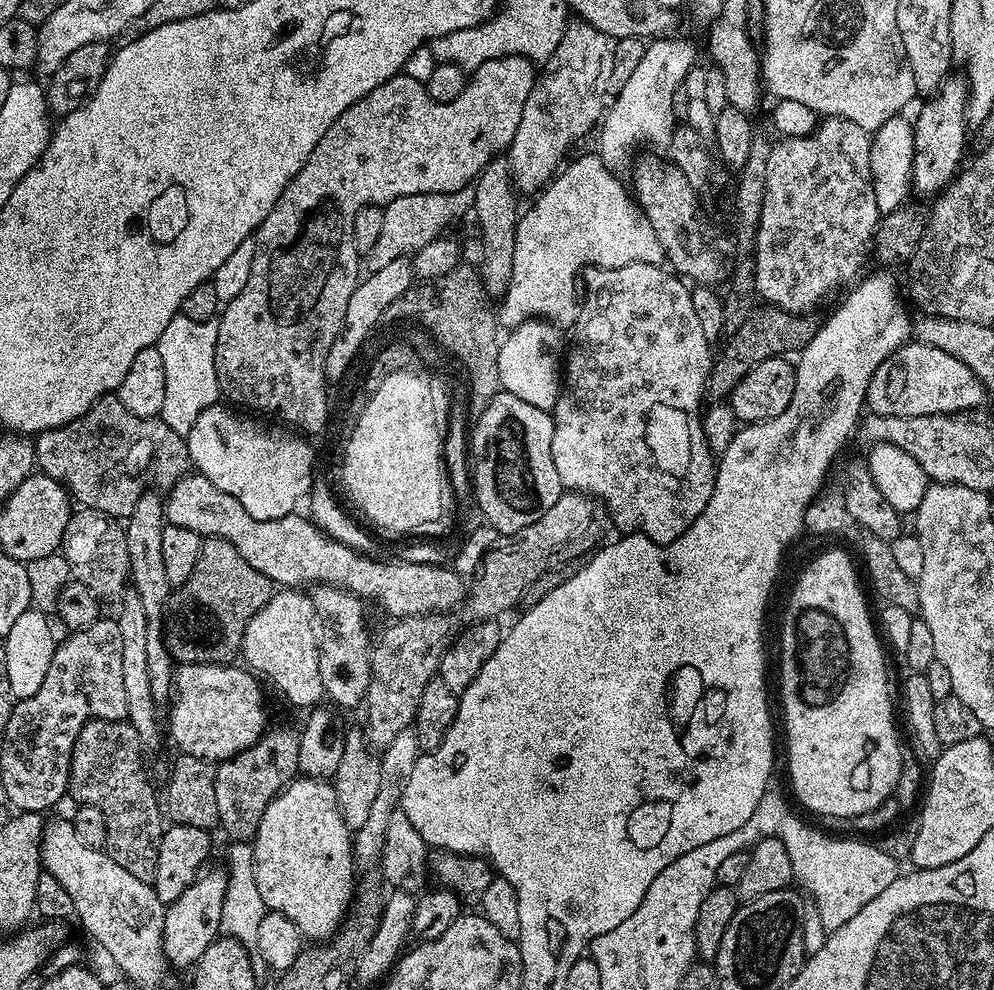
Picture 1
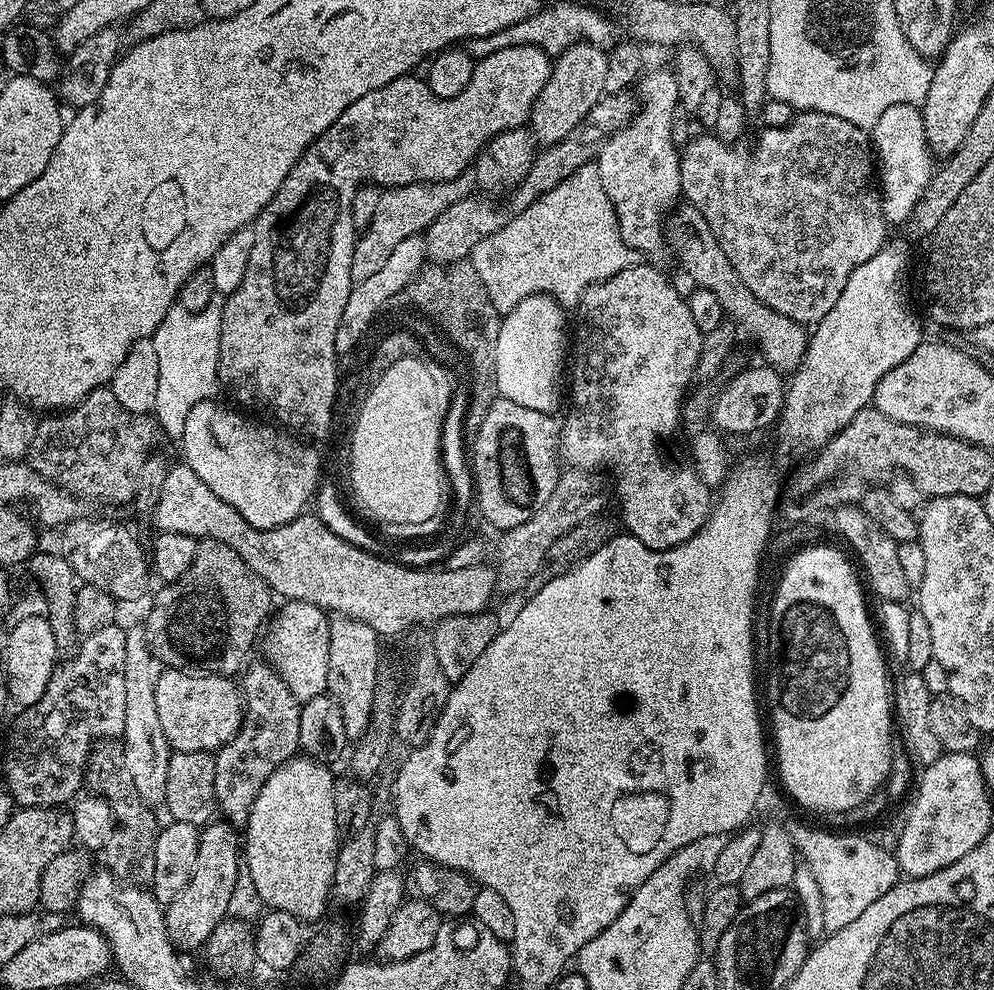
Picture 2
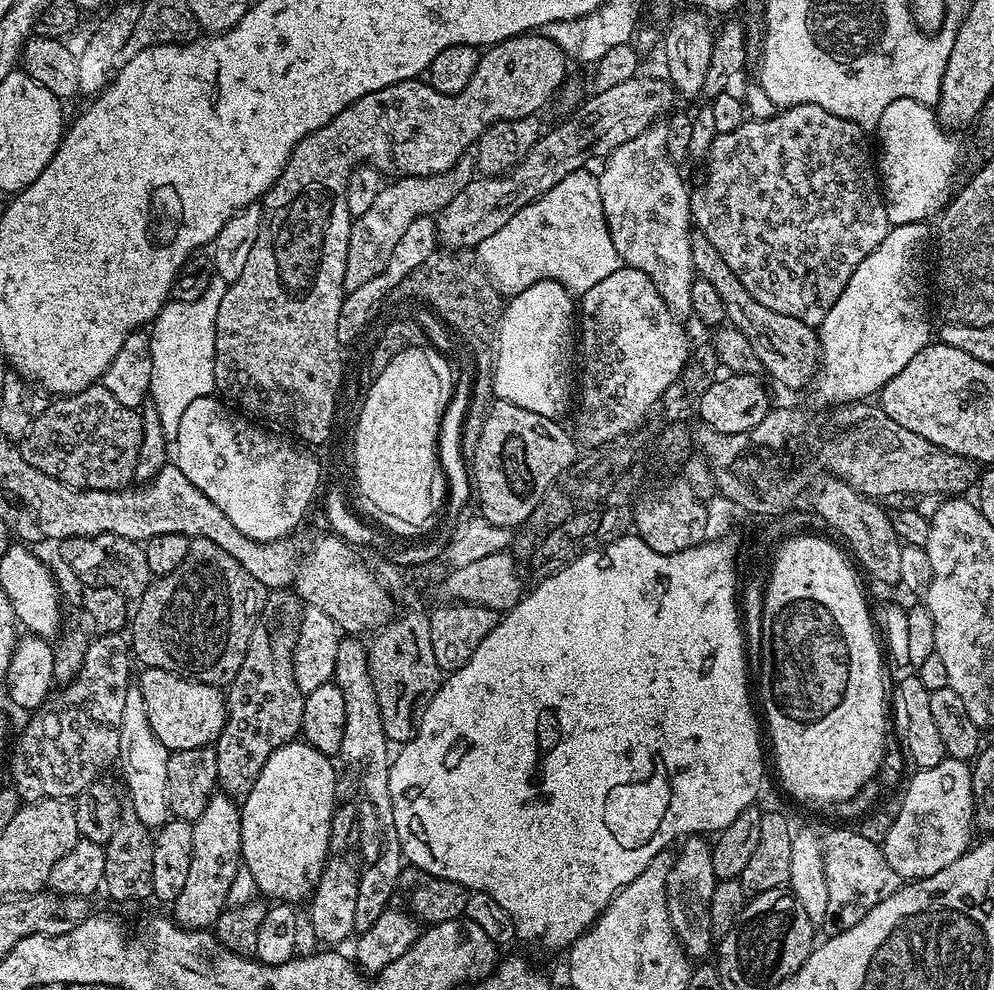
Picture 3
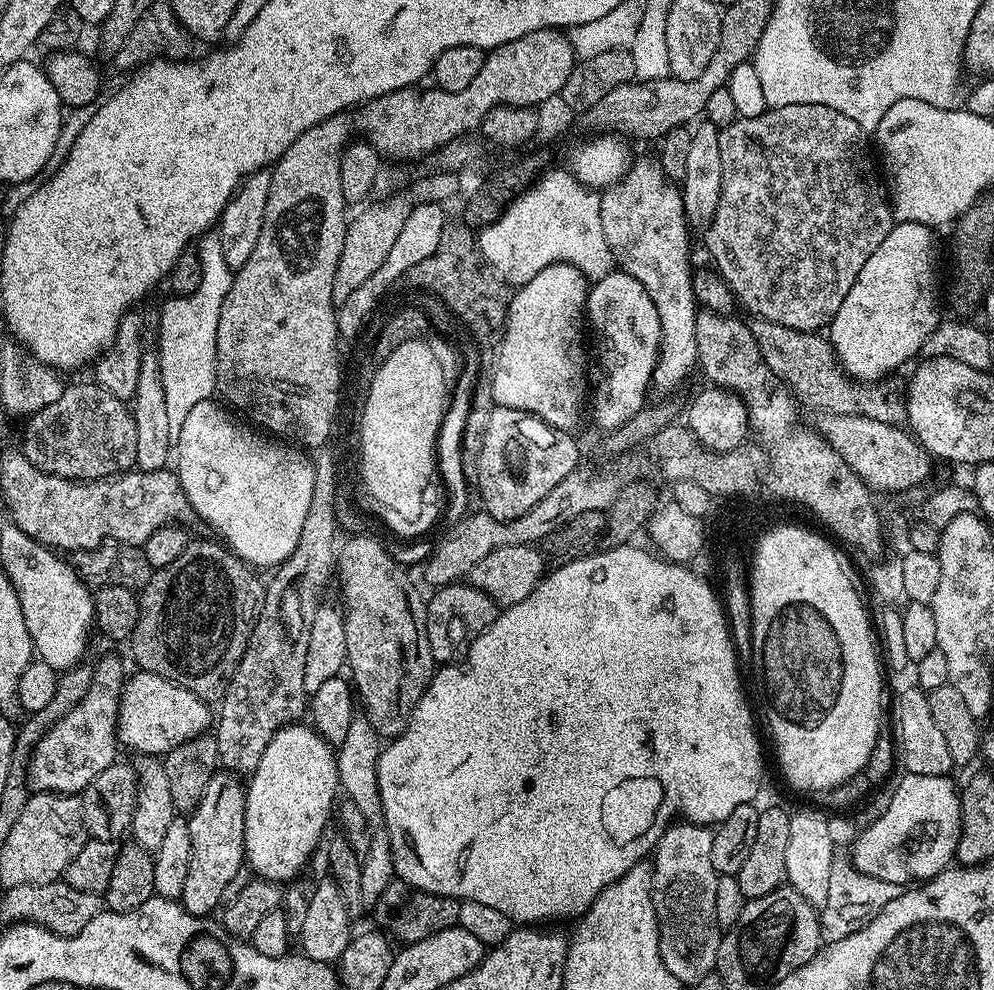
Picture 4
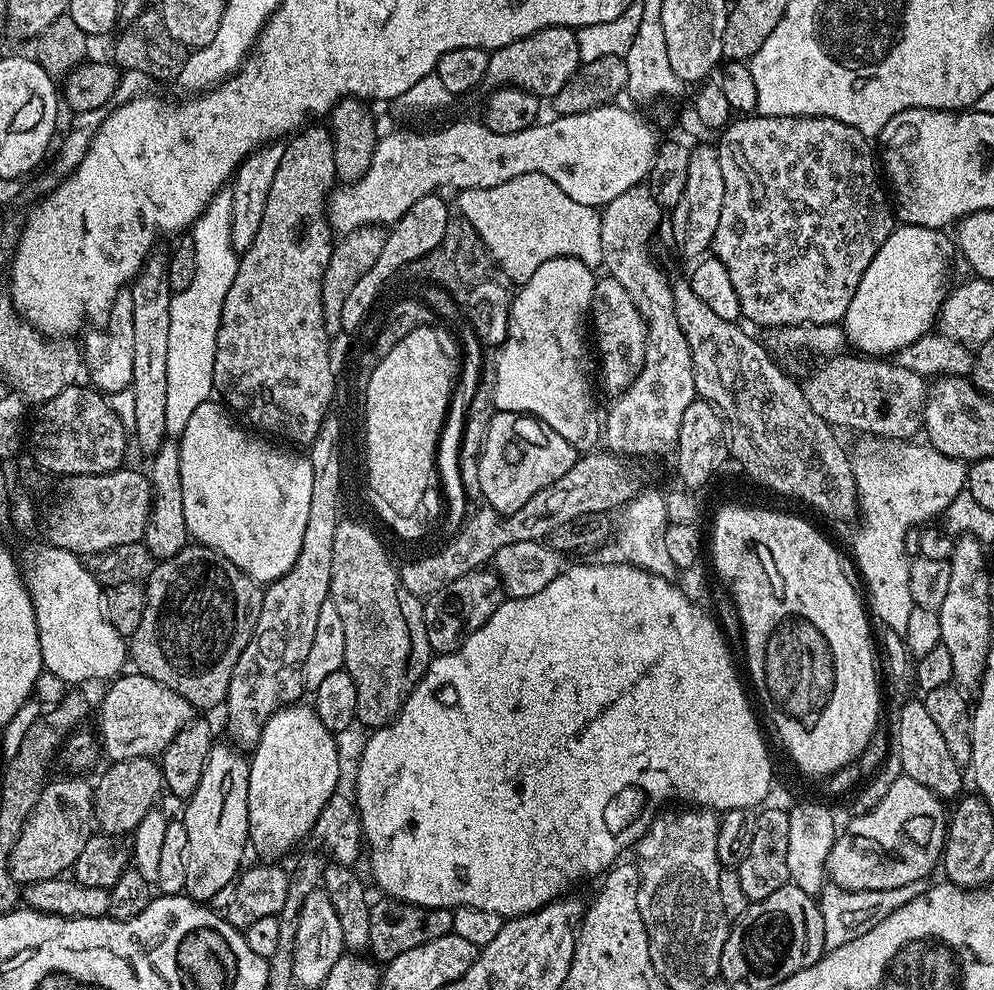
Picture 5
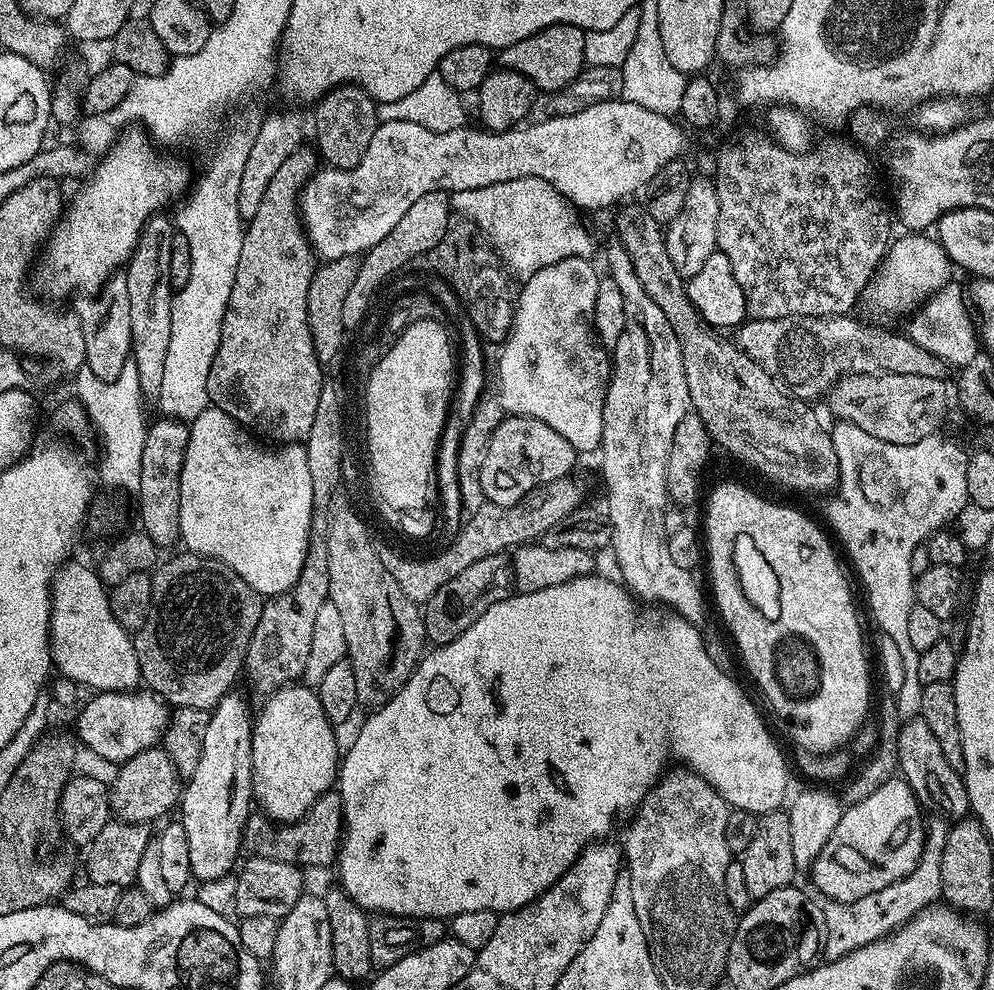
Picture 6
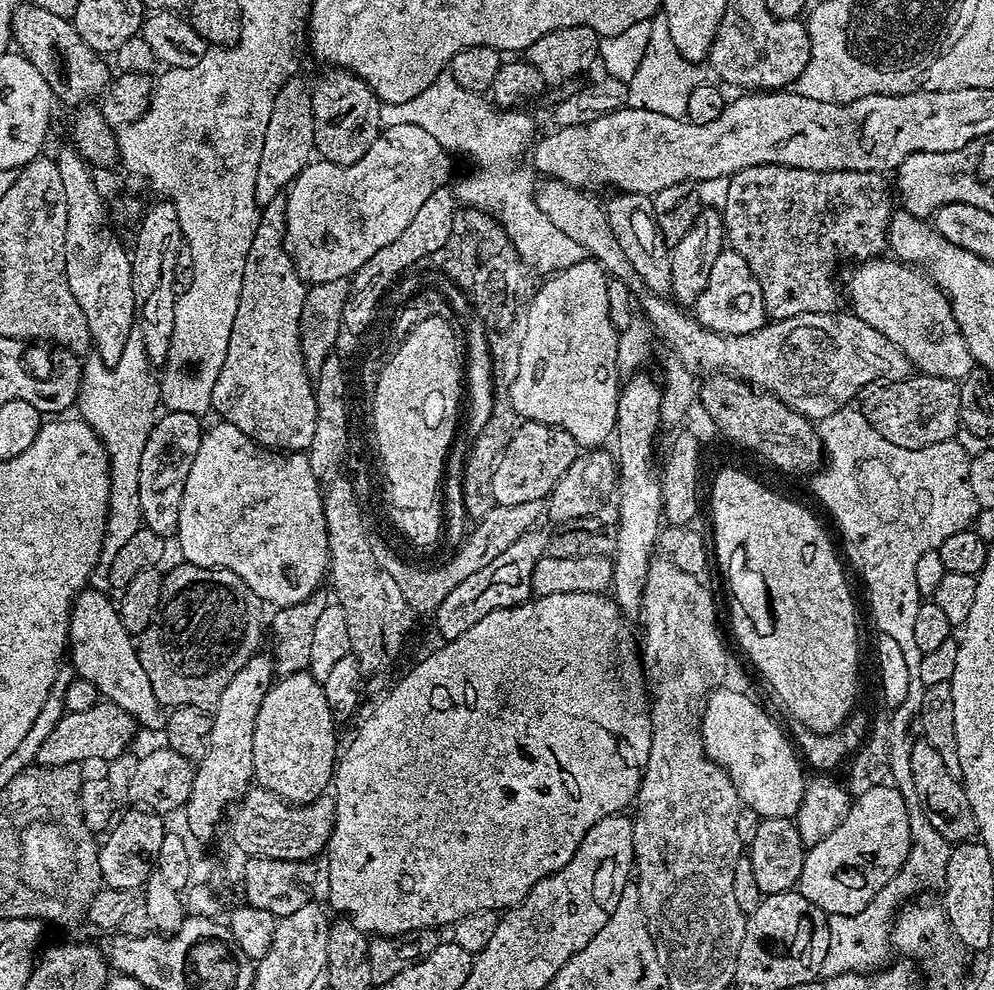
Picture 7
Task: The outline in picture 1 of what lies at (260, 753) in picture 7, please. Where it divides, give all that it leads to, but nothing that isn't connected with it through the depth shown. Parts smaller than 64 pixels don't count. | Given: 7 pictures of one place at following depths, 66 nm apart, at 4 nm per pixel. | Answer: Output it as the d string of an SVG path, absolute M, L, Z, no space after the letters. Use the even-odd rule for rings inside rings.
M293 780L266 806L252 848L253 870L266 908L286 914L309 941L329 939L344 923L354 895L352 838L342 822L335 787L326 780Z

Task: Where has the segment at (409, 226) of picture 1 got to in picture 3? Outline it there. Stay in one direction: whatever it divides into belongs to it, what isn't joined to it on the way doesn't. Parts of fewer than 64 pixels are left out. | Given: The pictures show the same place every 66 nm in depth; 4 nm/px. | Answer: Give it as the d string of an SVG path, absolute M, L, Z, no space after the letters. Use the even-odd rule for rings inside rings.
M466 154L458 158L458 162L450 166L450 170L442 170L442 174L401 176L385 183L378 198L374 198L370 205L370 210L366 210L366 214L357 216L352 221L346 254L345 293L358 290L358 286L363 286L370 282L370 278L382 274L386 262L390 262L390 253L393 252L394 246L398 246L398 238L406 234L410 222L414 222L414 218L432 216L450 206L450 202L454 202L454 197L462 190L466 190L466 186L470 186L477 172L475 155Z

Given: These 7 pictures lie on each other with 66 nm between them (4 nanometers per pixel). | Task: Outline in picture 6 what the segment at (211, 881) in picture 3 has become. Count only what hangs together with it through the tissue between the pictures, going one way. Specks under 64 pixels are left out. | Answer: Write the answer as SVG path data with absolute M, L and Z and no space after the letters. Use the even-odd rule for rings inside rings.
M236 690L229 692L228 695L220 699L216 708L211 709L210 726L206 726L206 742L202 742L202 758L198 758L198 767L194 769L194 774L187 777L186 783L182 788L182 795L178 801L178 813L180 812L178 823L186 830L186 838L190 841L190 870L192 871L192 880L196 882L218 880L233 871L234 865L237 863L236 855L242 852L244 823L250 815L248 807L253 807L254 804L252 794L252 726L254 723L254 712L248 709L247 702L238 693L239 691Z

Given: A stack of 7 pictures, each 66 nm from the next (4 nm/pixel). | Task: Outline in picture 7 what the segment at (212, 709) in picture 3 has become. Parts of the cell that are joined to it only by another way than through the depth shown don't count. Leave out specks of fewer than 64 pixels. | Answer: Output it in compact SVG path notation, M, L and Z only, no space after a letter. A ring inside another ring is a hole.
M98 702L90 706L90 710L65 712L54 730L50 730L50 736L42 742L35 763L41 768L53 768L66 764L79 765L80 760L111 762L129 751L128 743L131 742L136 727L138 724L132 713L111 702Z

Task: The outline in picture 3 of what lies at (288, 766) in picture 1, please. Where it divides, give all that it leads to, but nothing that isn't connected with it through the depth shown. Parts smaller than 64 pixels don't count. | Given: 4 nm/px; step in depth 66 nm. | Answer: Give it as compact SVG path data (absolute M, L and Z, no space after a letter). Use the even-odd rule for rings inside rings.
M274 588L269 591L262 614L254 626L254 634L250 634L250 642L246 646L246 658L242 658L242 666L238 666L238 674L226 688L226 707L228 719L220 731L220 737L214 745L218 758L218 788L223 795L243 798L250 794L262 766L274 750L283 744L291 744L301 735L303 704L306 693L296 684L292 659L296 653L296 643L300 637L300 623L304 620L305 605L300 593L292 588Z

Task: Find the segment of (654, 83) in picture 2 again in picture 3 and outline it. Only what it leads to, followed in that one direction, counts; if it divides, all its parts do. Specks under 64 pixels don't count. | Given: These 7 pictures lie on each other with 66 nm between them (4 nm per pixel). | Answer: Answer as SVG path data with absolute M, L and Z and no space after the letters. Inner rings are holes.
M664 122L651 124L638 138L630 138L630 142L609 152L598 179L602 210L614 250L627 267L642 270L654 282L668 309L678 318L684 318L692 311L692 192L678 164L667 153L666 128Z

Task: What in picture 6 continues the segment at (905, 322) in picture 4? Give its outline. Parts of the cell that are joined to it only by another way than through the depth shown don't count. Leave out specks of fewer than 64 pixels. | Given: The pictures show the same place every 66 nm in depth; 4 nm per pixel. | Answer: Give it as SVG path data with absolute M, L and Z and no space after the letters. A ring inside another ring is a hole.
M928 234L904 235L908 236L897 235L888 245L875 276L864 289L863 303L868 303L869 310L876 316L911 314L953 279L954 265L939 240Z

